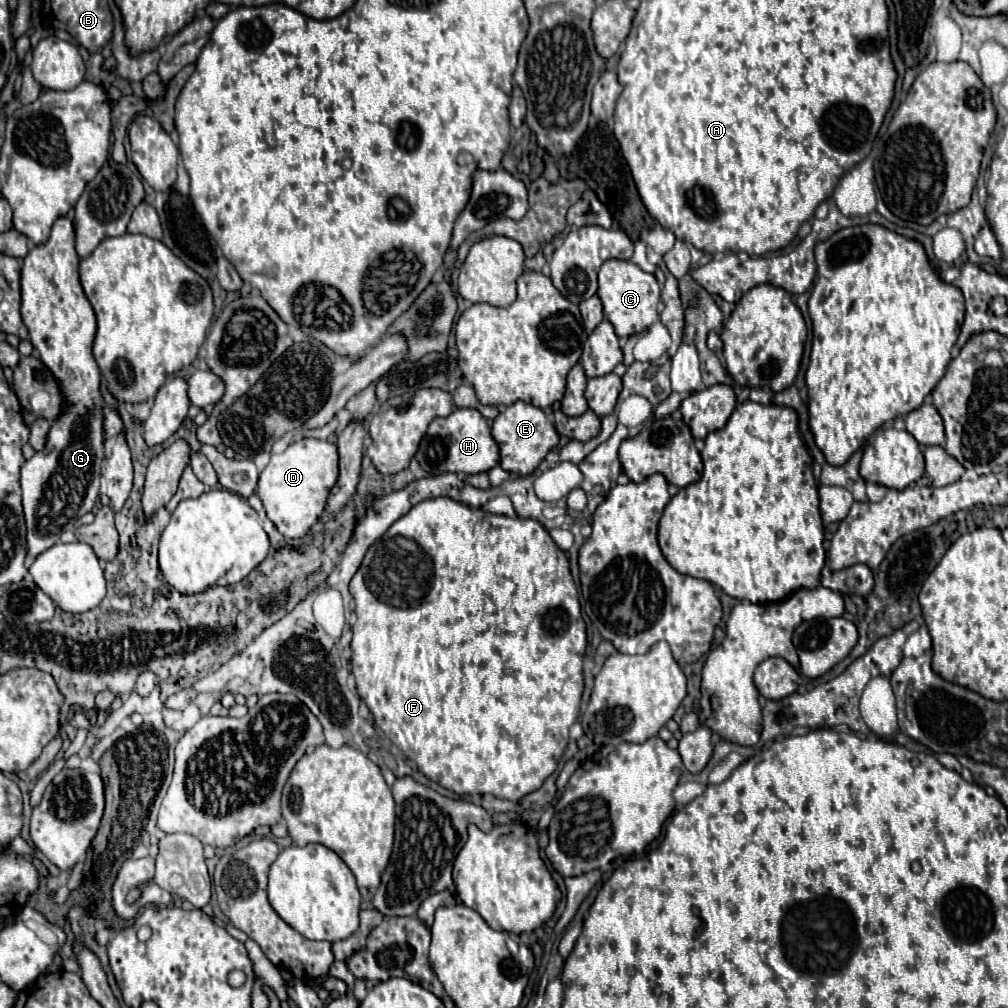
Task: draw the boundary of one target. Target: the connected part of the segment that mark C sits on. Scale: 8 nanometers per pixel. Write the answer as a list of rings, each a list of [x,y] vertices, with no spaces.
[[[605,260],[599,270],[599,290],[597,296],[603,302],[605,318],[615,326],[615,332],[619,338],[639,334],[651,324],[659,320],[657,304],[659,304],[659,284],[653,274],[643,272],[637,264],[631,260]]]

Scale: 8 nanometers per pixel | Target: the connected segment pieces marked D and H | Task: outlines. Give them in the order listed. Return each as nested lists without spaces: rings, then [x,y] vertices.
[[[303,438],[293,442],[287,450],[271,454],[269,464],[259,474],[257,496],[267,510],[267,518],[285,538],[303,538],[319,520],[325,510],[327,496],[339,476],[337,460],[337,446],[315,438]]]
[[[457,408],[447,418],[437,418],[429,424],[429,430],[423,436],[415,458],[427,474],[479,474],[489,472],[499,464],[499,444],[491,436],[487,418],[483,418],[475,408]]]

